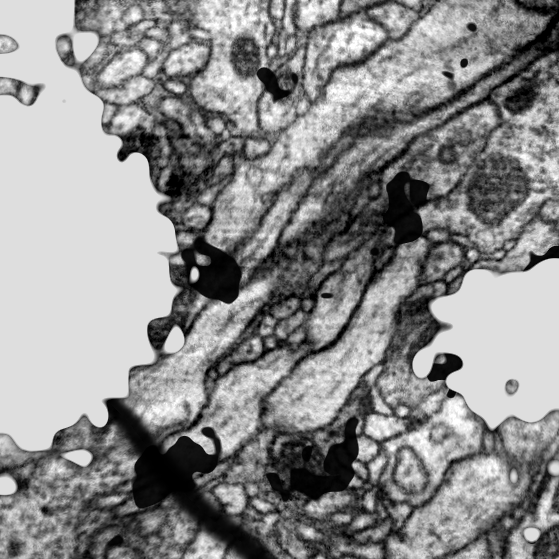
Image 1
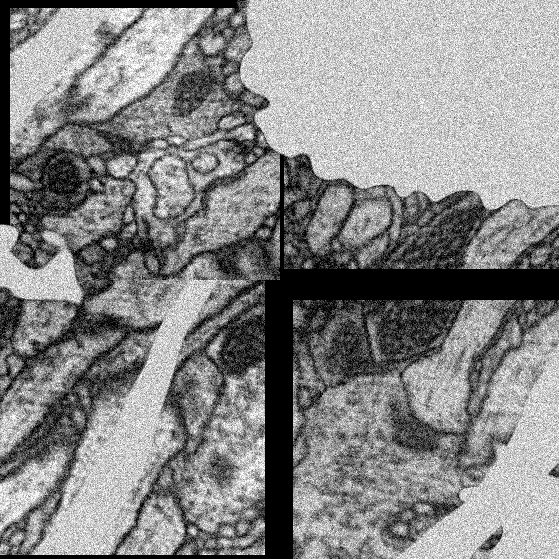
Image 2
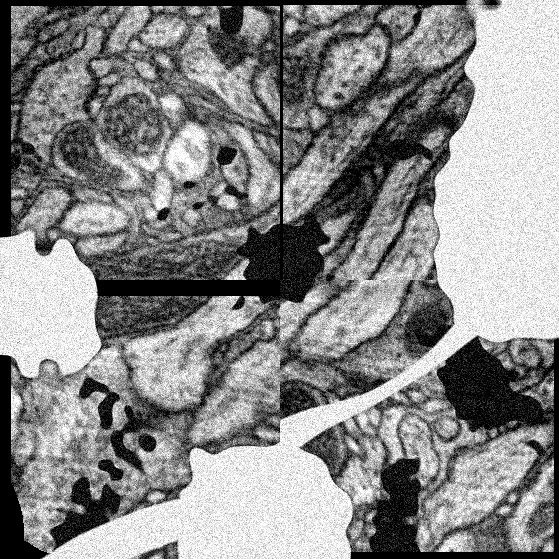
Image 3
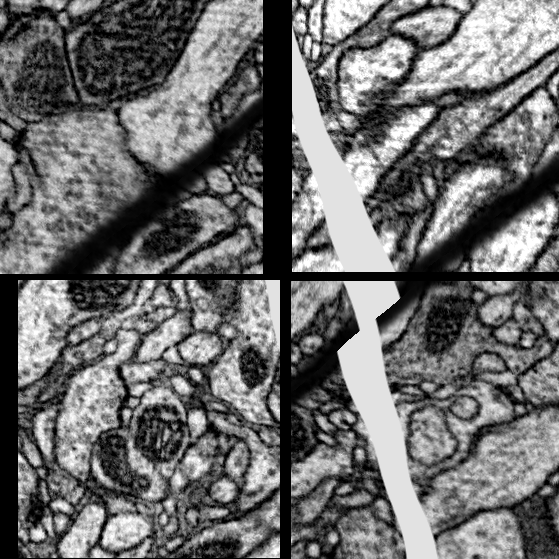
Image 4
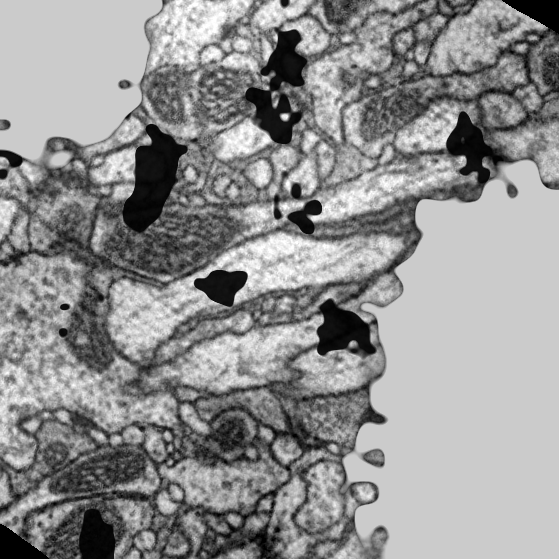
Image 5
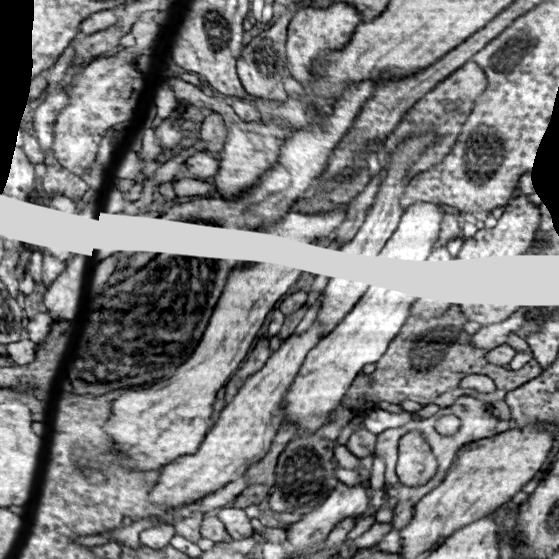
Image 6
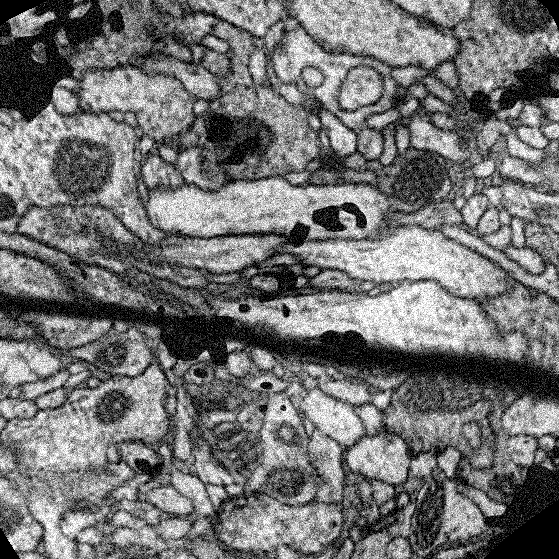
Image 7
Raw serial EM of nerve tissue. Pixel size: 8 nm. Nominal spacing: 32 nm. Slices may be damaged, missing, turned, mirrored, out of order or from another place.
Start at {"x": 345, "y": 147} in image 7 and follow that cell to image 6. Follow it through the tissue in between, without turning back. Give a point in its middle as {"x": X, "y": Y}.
{"x": 378, "y": 421}

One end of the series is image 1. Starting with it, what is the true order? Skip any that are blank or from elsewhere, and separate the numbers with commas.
1, 7, 6, 4, 3, 2, 5

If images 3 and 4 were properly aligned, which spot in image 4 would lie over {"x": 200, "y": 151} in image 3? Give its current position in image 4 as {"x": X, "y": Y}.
{"x": 210, "y": 455}

